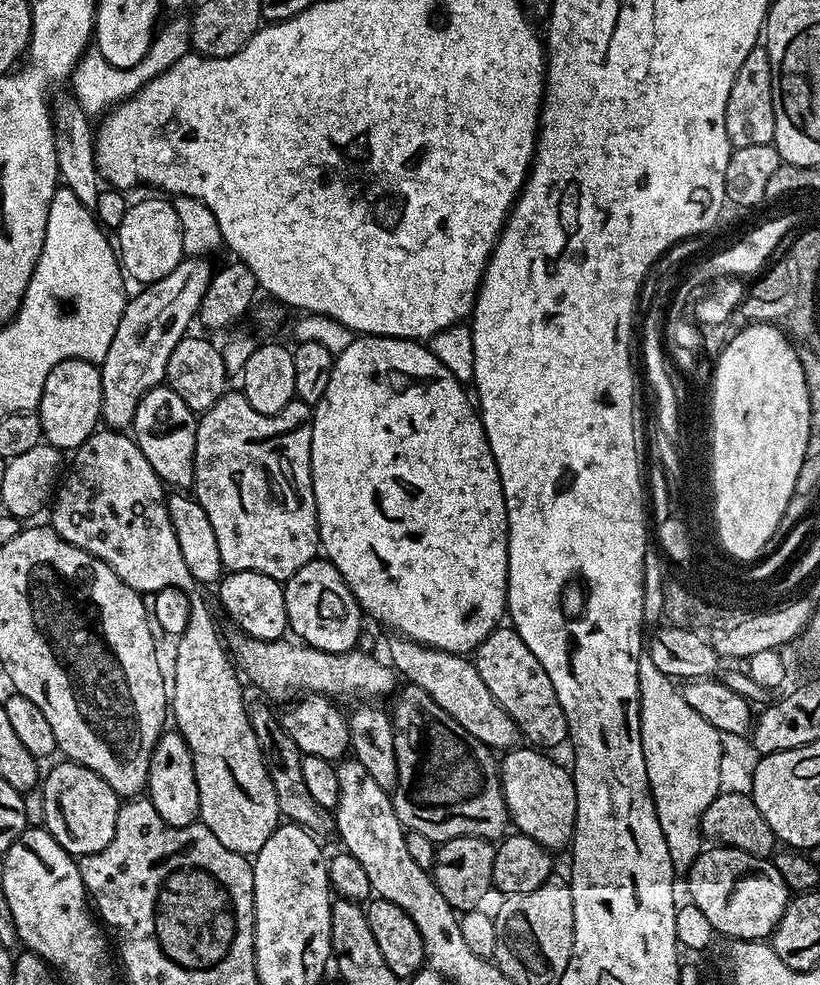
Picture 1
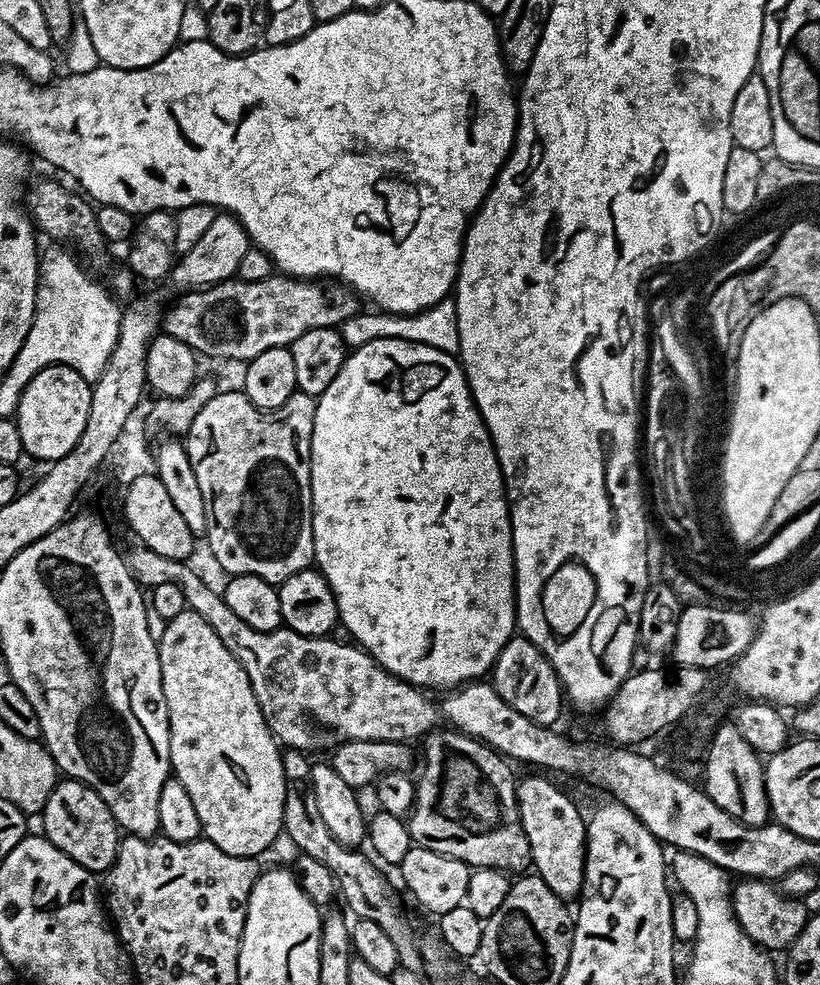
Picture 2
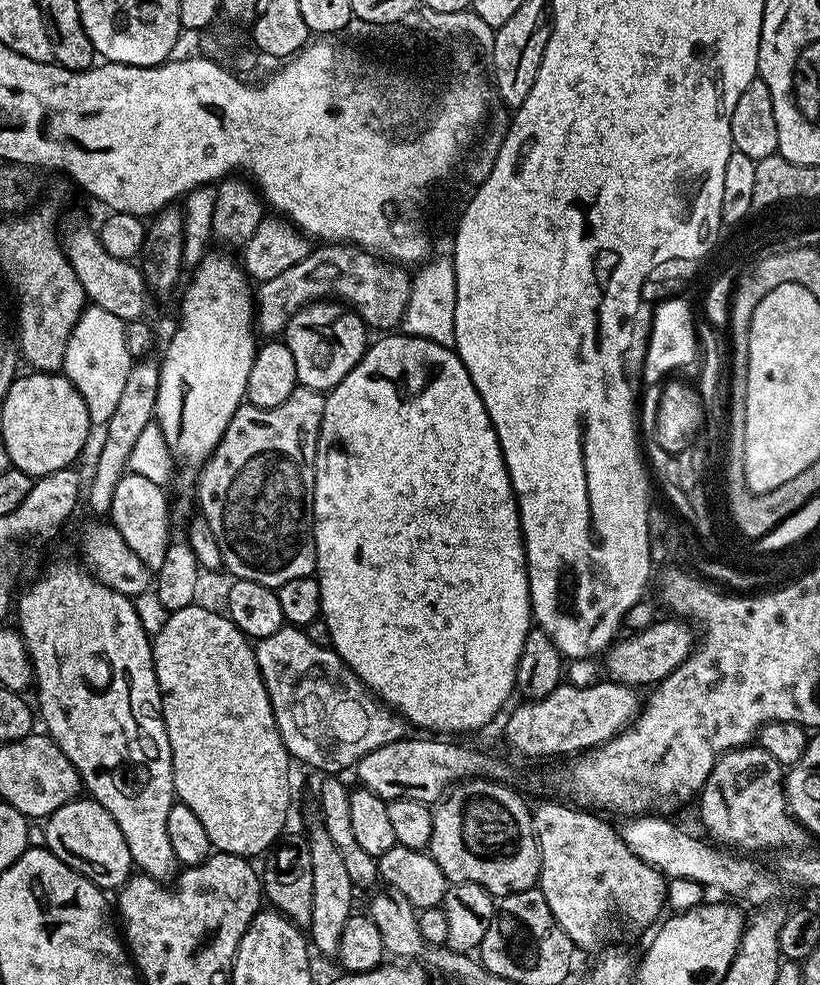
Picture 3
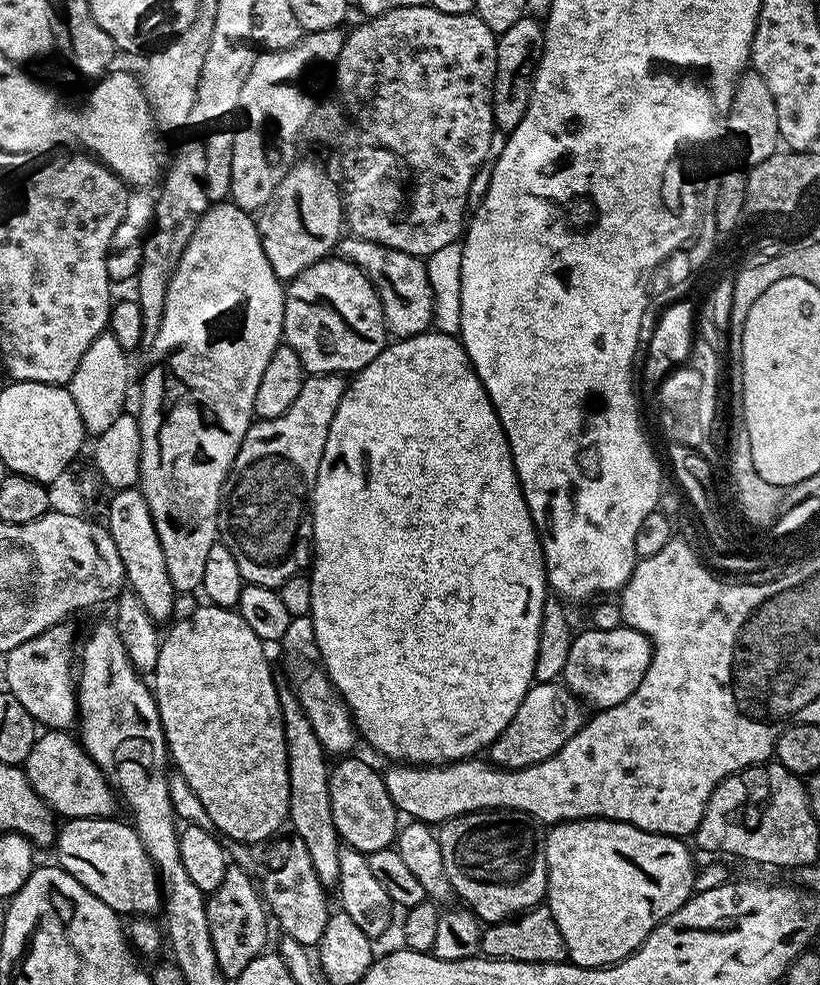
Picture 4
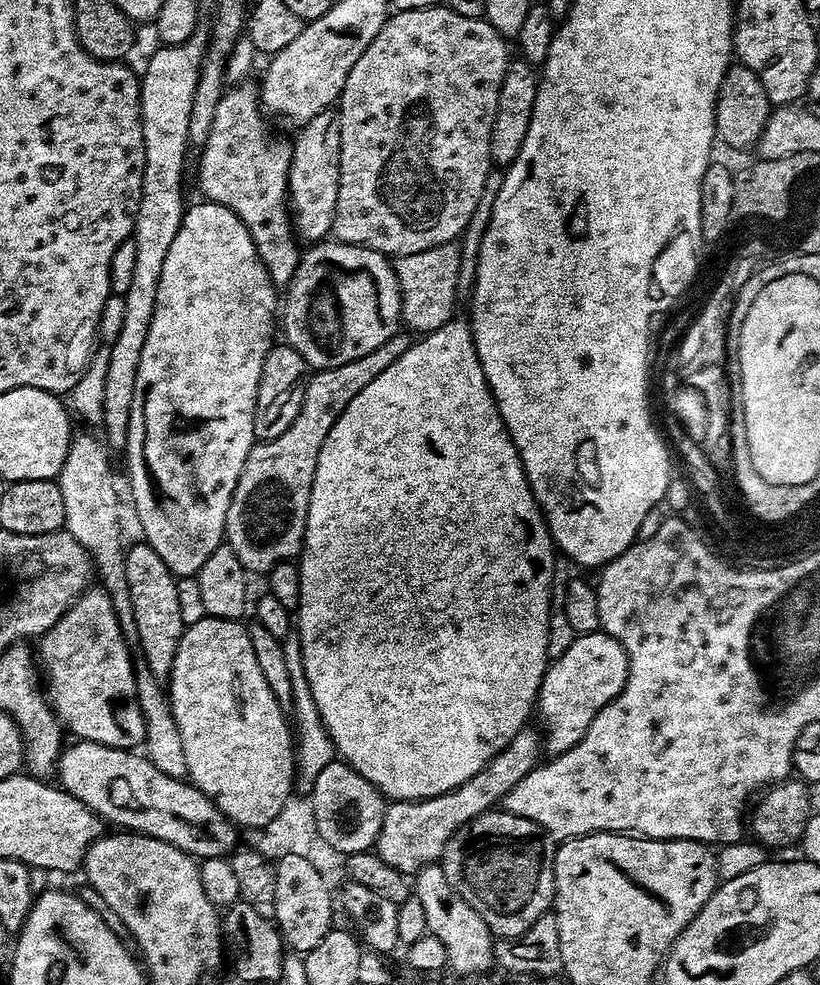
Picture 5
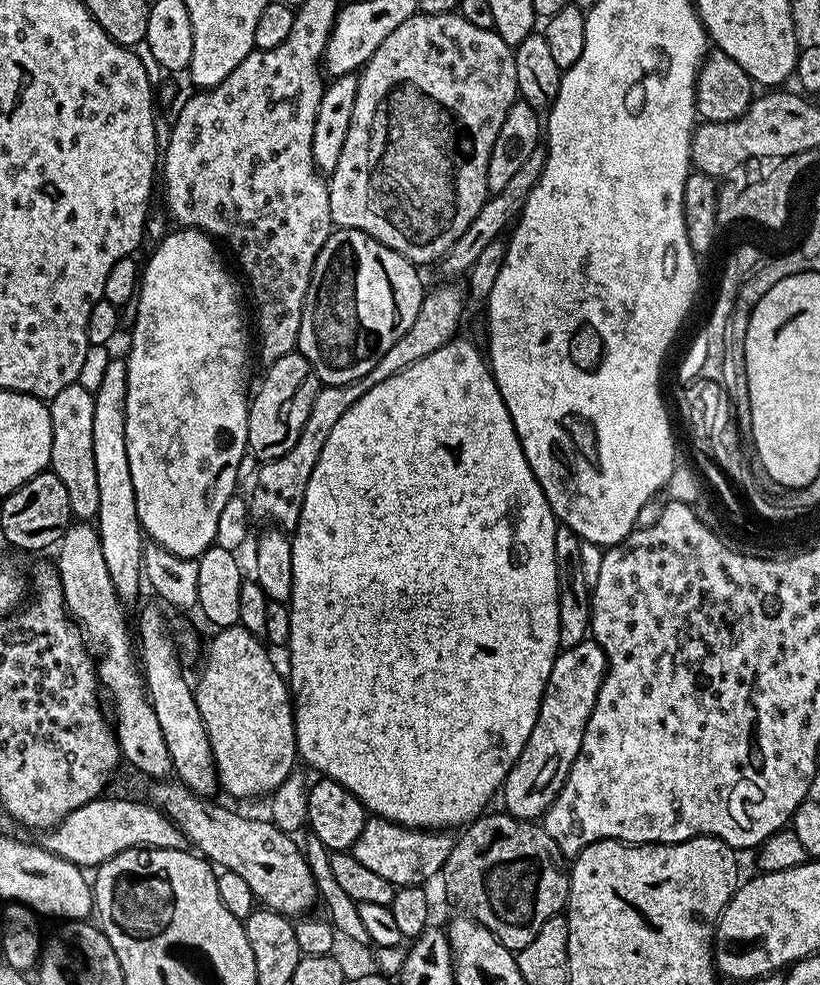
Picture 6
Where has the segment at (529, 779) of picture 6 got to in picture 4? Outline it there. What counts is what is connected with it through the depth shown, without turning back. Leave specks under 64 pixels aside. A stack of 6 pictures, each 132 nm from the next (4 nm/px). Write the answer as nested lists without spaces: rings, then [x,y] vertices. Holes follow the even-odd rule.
[[[623,626],[612,630],[589,627],[587,631],[572,637],[562,683],[577,700],[588,706],[593,704],[593,709],[618,706],[618,702],[626,702],[638,690],[638,682],[642,682],[650,666],[652,643],[638,630]]]

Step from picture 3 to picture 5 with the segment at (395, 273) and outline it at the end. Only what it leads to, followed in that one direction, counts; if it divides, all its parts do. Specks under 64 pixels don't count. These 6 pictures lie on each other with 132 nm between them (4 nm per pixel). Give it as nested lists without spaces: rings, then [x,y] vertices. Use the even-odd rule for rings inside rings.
[[[453,242],[439,244],[430,250],[418,250],[418,254],[395,257],[394,267],[400,287],[400,315],[403,323],[413,333],[437,332],[442,326],[446,326],[448,320],[453,319],[456,291],[462,287],[460,249],[461,245]]]

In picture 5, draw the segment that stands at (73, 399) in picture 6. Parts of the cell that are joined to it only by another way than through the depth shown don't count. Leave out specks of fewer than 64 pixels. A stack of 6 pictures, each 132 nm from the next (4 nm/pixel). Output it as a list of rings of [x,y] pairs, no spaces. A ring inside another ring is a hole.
[[[77,431],[66,450],[66,462],[62,462],[58,477],[62,502],[66,506],[64,528],[88,551],[95,575],[102,577],[101,587],[111,598],[121,632],[128,640],[132,640],[137,634],[137,623],[134,621],[133,602],[126,579],[126,543],[120,533],[120,496],[116,493],[116,476],[108,461],[109,449],[105,441],[99,435],[96,436]]]

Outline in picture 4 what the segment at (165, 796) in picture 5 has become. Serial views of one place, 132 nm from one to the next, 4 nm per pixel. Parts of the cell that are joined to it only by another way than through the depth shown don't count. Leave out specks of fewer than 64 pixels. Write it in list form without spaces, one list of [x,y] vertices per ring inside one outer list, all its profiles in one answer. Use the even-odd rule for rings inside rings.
[[[44,730],[39,733],[30,750],[30,754],[23,762],[23,770],[28,775],[28,781],[44,803],[53,813],[64,815],[64,818],[77,820],[78,818],[94,818],[95,816],[111,817],[118,808],[117,793],[112,791],[108,779],[102,770],[86,754],[83,744],[75,735],[67,731]]]

